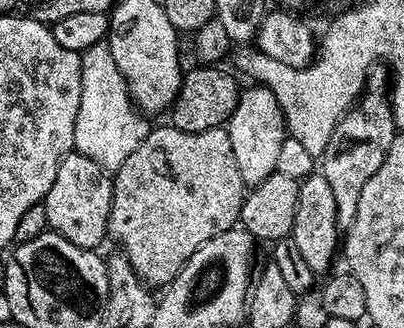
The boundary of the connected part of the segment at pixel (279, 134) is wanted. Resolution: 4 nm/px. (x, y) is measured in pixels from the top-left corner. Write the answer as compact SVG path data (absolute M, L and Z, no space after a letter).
M251 85L251 90L243 89L225 127L232 140L232 156L236 156L236 168L240 170L242 181L247 187L260 184L268 175L276 171L276 159L280 157L280 144L288 137L286 121L282 115L276 96L268 87Z

